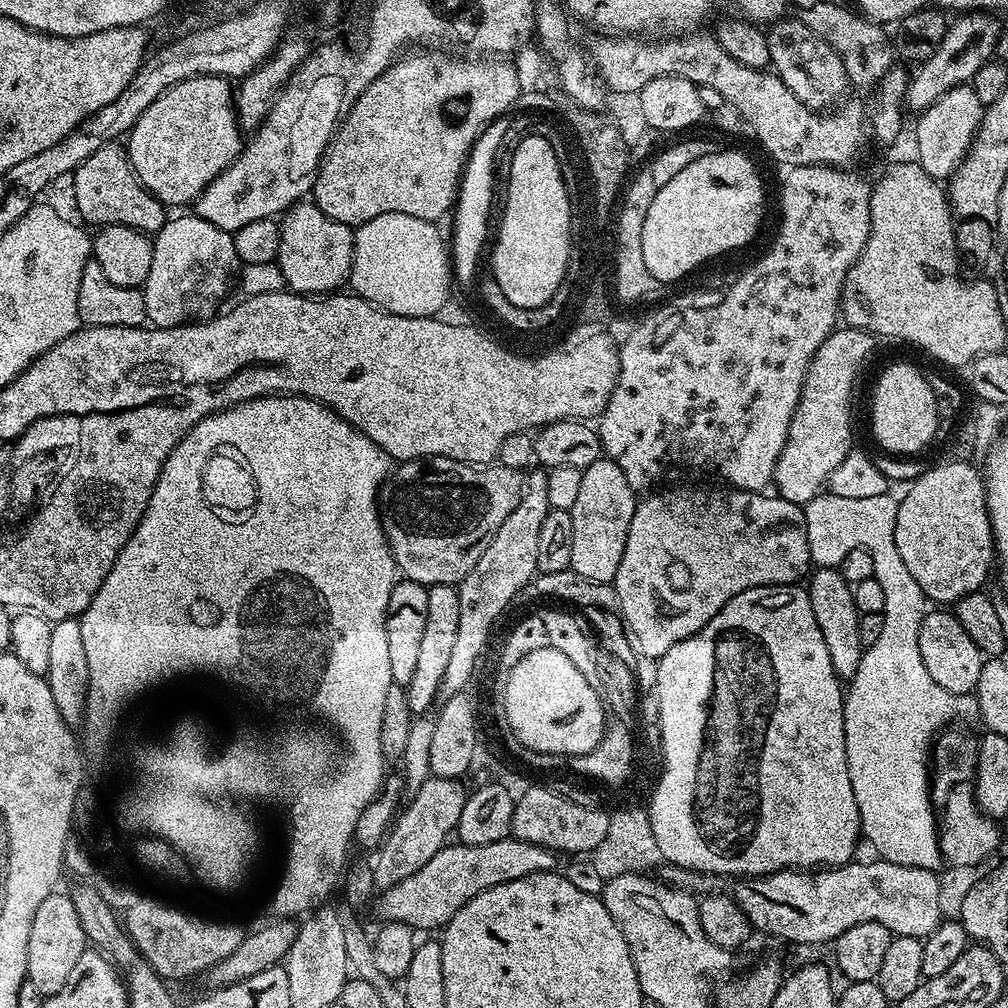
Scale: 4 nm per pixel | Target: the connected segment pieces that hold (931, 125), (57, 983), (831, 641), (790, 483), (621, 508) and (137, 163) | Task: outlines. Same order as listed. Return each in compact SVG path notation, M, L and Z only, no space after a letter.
M971 83L960 84L954 90L946 90L938 102L924 109L915 117L914 129L919 145L919 163L926 174L944 182L955 172L956 167L966 158L976 138L976 131L984 117L985 104L974 94Z
M57 890L43 900L34 914L34 923L30 926L30 946L26 946L26 970L28 979L35 988L46 996L58 994L66 986L66 978L74 971L78 958L86 950L86 941L82 934L82 922L78 922L78 910L71 895Z
M820 566L807 577L806 587L810 606L814 606L814 619L818 621L818 630L822 630L822 639L826 641L826 651L830 654L830 662L841 681L847 682L858 670L858 662L862 658L865 645L860 642L858 626L861 614L854 606L852 585L842 578L839 567Z
M847 326L837 327L818 346L810 366L806 370L806 378L802 386L802 394L798 406L794 410L794 418L790 422L790 434L786 438L786 446L782 446L782 454L776 463L776 474L774 477L775 491L784 500L805 506L811 500L825 491L830 474L846 458L846 454L852 451L852 387L856 384L856 375L864 364L864 359L872 352L874 337L871 332L864 332L860 328L849 328Z
M602 458L594 466L582 471L582 487L572 507L574 522L574 547L570 549L572 571L603 584L613 583L618 574L618 562L622 562L622 550L626 550L626 534L630 530L630 518L638 503L637 493L626 482L626 474L613 460Z
M223 76L190 77L189 80L167 88L138 118L138 122L126 136L128 160L144 189L152 192L166 206L191 205L200 197L204 187L218 178L218 174L222 174L222 170L226 170L240 155L240 135L242 129L236 118L233 85Z

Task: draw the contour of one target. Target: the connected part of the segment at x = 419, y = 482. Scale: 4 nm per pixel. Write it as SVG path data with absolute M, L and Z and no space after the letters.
M425 456L423 460L405 460L397 463L391 469L387 480L380 486L378 497L378 507L380 509L380 519L384 525L384 536L388 539L388 545L392 550L392 557L396 562L399 575L405 580L413 580L425 586L433 584L455 584L459 585L461 580L466 578L470 570L474 570L474 562L478 562L482 551L482 545L491 540L492 536L510 518L510 510L518 506L520 495L524 493L524 476L519 471L502 466L499 462L491 466L477 466L475 464L463 464L457 460L451 460L445 456Z

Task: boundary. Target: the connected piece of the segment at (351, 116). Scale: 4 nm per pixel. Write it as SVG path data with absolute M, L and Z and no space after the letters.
M480 58L477 64L463 64L460 60L452 60L449 64L419 64L416 60L400 60L389 63L388 68L369 88L351 101L346 115L341 119L332 143L319 168L316 169L316 181L310 193L311 199L334 222L342 222L349 226L359 226L370 222L370 218L378 218L378 214L410 214L410 218L422 218L440 222L444 215L453 211L462 173L468 163L468 157L476 146L480 135L489 128L495 120L501 119L517 103L521 96L518 74L515 63L504 58Z

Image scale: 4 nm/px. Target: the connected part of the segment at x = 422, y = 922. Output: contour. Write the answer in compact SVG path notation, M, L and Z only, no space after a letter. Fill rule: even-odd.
M515 838L486 842L486 846L445 845L442 850L438 850L438 854L434 854L434 858L430 858L430 862L426 862L426 866L422 866L422 870L410 874L410 878L404 878L394 886L383 889L375 897L374 909L376 908L377 914L381 916L379 918L381 921L408 924L421 933L428 934L431 933L428 932L431 928L443 929L444 925L450 922L450 918L454 918L454 914L458 914L458 910L462 910L462 906L466 906L470 898L478 898L482 890L490 890L490 886L502 886L502 882L514 882L514 878L526 878L530 874L553 871L557 867L556 860L558 860L557 853L550 849Z

